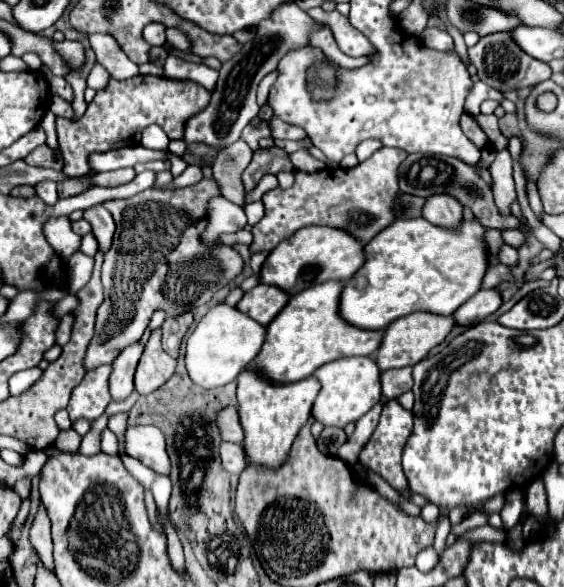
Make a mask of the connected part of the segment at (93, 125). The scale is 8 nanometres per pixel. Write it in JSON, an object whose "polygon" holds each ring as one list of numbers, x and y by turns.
{"polygon":[[138,75,124,81,110,77,106,89,96,93,80,121,56,119,64,175,76,177,88,173,90,151,120,149,126,143,139,145,144,127,152,123,160,125,170,140,183,139,186,121,192,115,198,115,206,103,210,103,210,93,194,81,172,81,152,75]]}

